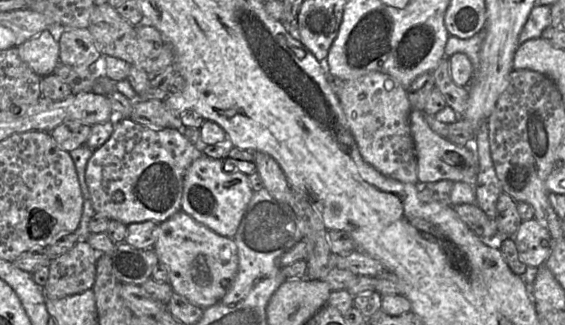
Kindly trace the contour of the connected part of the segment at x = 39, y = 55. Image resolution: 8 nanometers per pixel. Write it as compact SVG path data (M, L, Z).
M48 29L22 43L18 51L20 58L39 76L51 75L59 63L59 43Z

